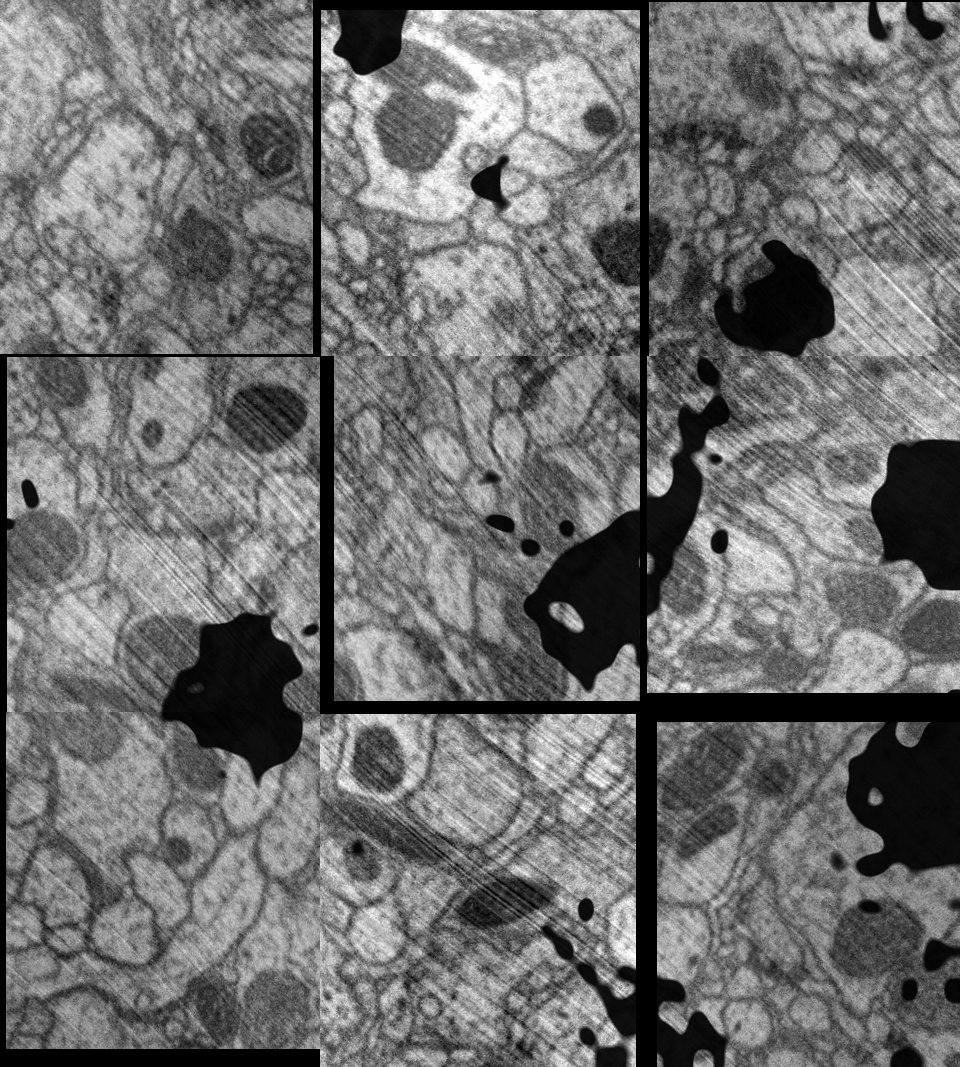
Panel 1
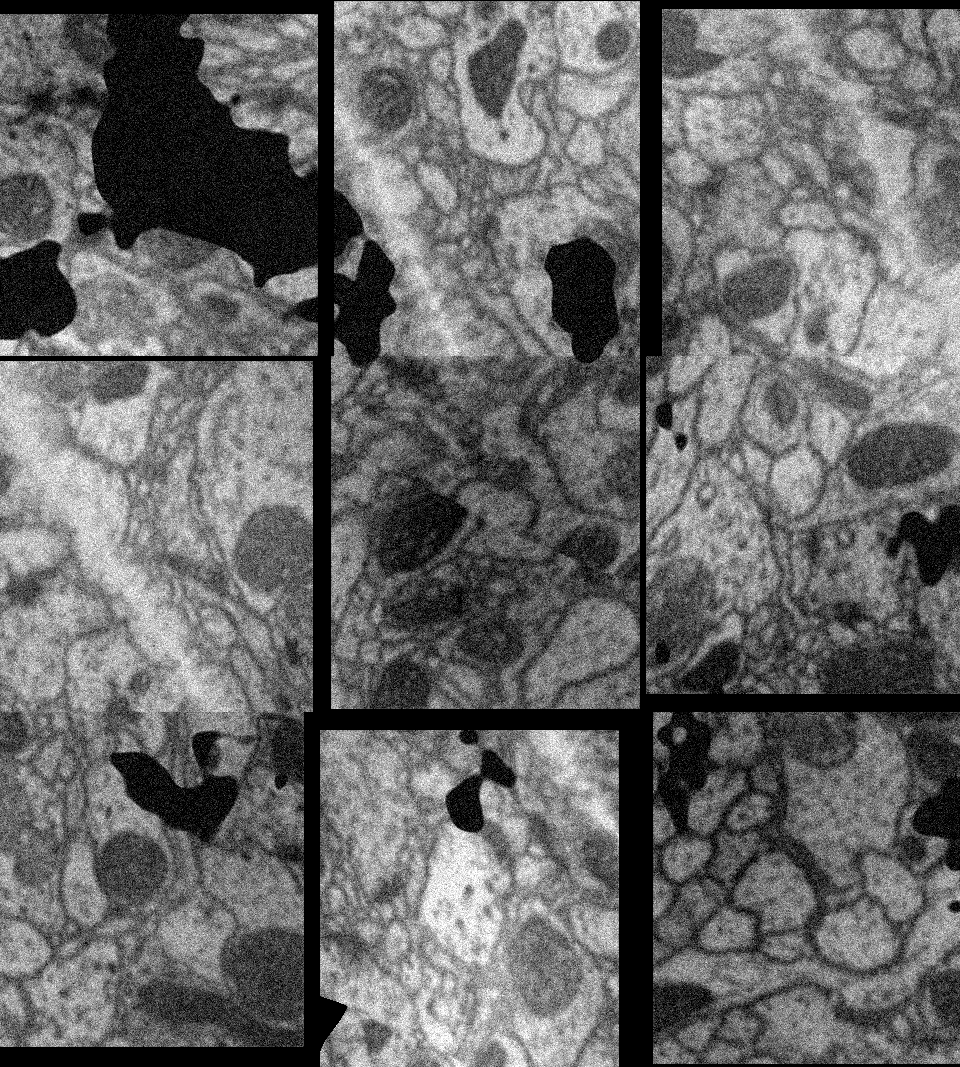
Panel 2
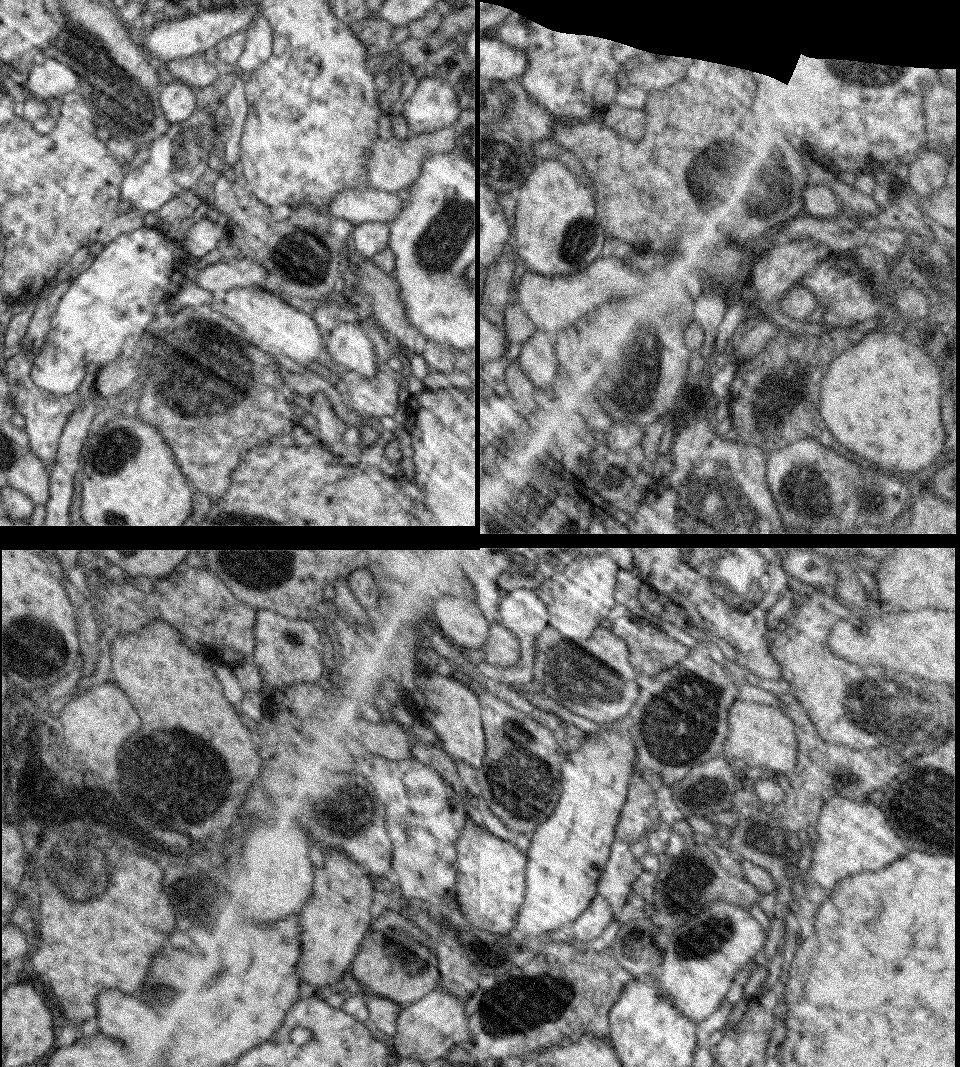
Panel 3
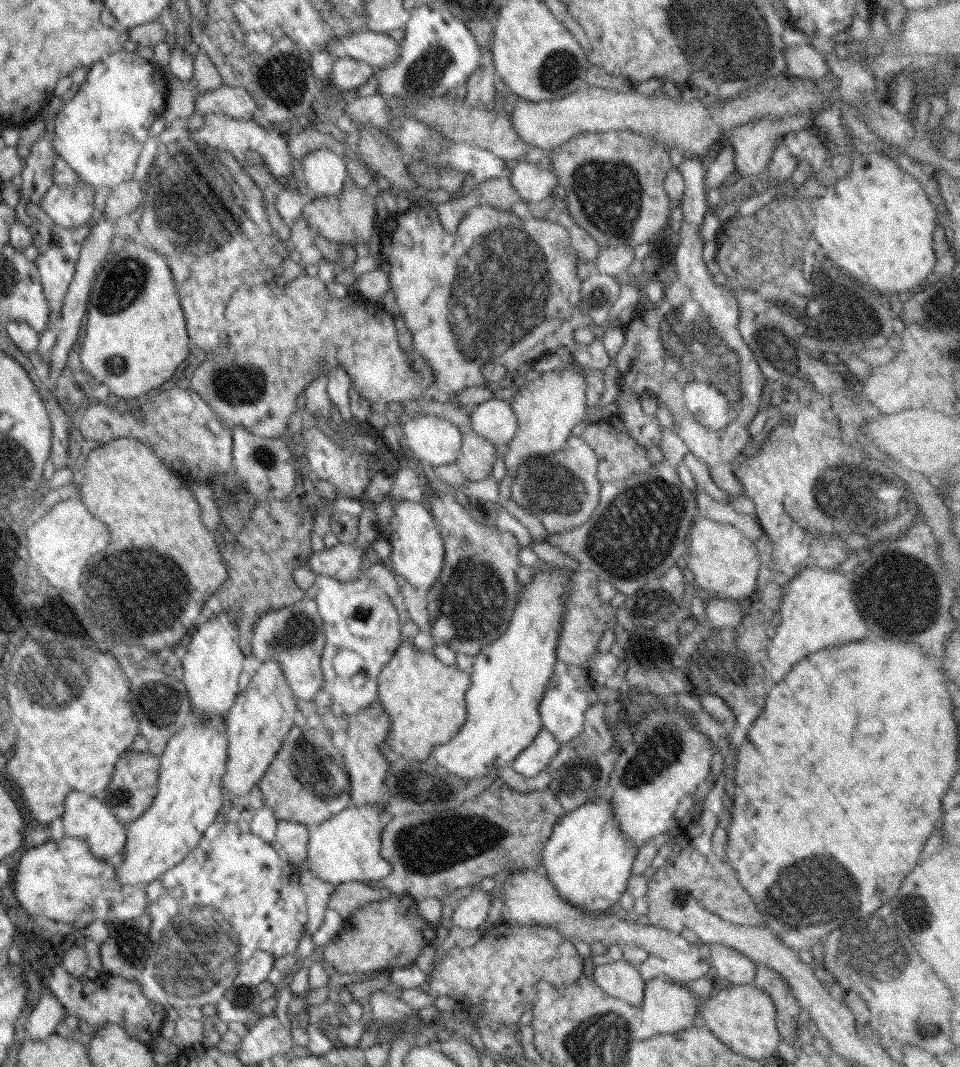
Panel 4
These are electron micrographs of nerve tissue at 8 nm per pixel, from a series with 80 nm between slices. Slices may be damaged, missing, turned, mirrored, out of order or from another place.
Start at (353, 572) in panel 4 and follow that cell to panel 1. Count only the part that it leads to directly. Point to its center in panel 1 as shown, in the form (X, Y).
(349, 610)

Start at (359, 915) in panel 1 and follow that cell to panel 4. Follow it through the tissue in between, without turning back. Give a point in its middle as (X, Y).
(346, 850)

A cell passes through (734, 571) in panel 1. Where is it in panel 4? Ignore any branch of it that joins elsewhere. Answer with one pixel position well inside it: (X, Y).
(725, 561)

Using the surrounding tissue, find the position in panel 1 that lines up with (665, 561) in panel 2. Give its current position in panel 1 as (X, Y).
(259, 966)

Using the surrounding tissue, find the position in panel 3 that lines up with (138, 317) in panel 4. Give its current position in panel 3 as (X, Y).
(135, 475)

